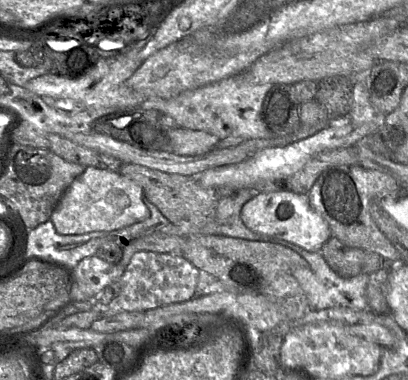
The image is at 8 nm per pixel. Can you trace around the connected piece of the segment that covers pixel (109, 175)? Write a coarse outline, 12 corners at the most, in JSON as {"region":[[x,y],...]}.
{"region":[[89,166],[50,220],[60,235],[149,217],[137,182]]}

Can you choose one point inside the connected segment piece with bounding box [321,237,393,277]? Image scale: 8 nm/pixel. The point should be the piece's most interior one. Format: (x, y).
(347, 261)

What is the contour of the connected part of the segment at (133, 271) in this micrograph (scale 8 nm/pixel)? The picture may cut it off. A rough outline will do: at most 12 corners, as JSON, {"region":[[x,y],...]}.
{"region":[[140,251],[105,315],[192,299],[198,269],[183,255]]}

